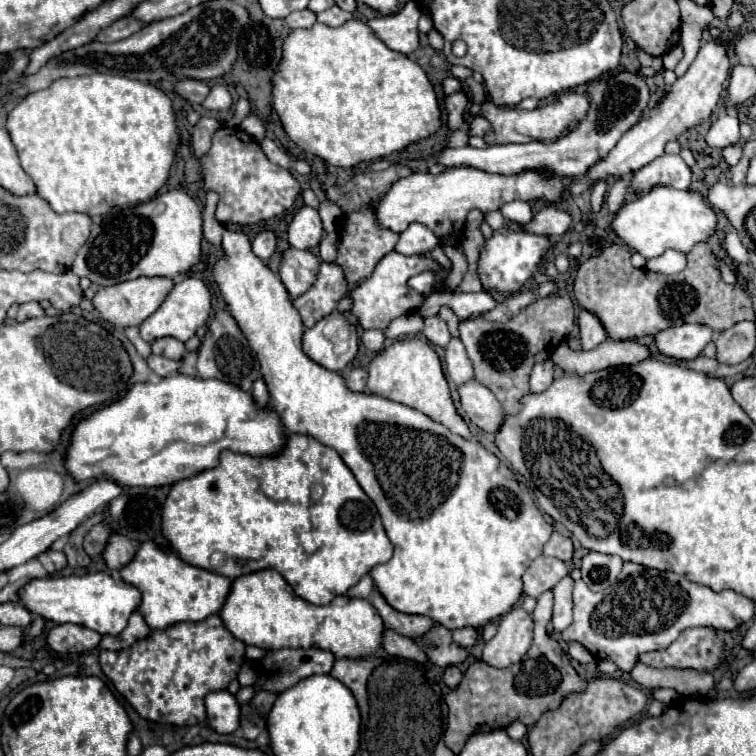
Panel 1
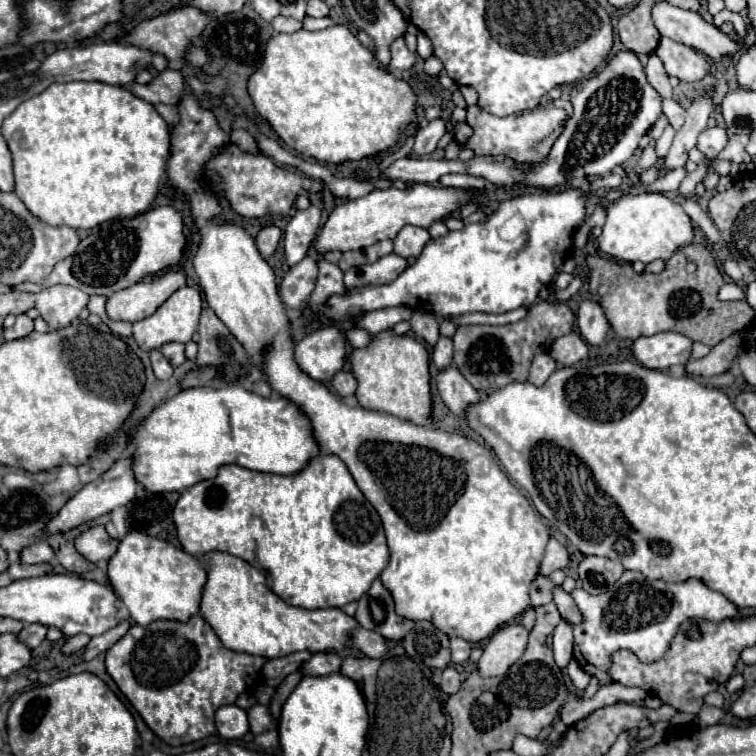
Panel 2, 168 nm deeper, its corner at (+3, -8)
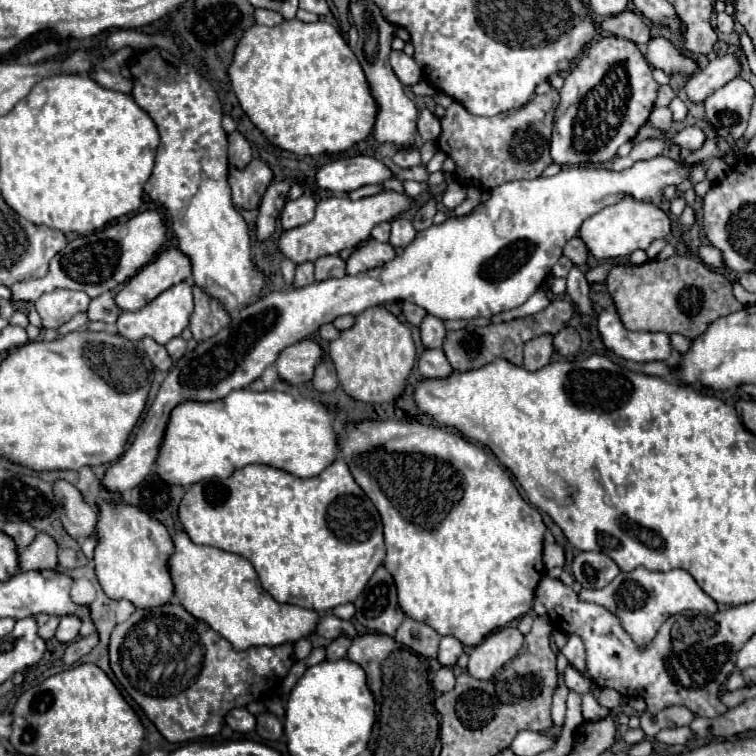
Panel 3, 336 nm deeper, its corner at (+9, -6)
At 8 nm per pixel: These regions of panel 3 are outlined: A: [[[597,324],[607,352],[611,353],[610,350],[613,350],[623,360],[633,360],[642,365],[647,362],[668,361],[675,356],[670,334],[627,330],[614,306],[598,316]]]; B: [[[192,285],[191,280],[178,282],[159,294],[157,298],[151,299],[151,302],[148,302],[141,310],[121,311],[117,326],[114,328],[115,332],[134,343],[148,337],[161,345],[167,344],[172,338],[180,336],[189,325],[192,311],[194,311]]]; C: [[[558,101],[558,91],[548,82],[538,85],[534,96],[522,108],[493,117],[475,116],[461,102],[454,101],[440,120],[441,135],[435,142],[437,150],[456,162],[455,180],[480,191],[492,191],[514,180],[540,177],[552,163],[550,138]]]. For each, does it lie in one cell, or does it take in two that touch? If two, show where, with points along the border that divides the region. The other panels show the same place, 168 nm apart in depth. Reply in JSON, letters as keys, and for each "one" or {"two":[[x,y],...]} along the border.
{"A":"one","B":"one","C":"one"}

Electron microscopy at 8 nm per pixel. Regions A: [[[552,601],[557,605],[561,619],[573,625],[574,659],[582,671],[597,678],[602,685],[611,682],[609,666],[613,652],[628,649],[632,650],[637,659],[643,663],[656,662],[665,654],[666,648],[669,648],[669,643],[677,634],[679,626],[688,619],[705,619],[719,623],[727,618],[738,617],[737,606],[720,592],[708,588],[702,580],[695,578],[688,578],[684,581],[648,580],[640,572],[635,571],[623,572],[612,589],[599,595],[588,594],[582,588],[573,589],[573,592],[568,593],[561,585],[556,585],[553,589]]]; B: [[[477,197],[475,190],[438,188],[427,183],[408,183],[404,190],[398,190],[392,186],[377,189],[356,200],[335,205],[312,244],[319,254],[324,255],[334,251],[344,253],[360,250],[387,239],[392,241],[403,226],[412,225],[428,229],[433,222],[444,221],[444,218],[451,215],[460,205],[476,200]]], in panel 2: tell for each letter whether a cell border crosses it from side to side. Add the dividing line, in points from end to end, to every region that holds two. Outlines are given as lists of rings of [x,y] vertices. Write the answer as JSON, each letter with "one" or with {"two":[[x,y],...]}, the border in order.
{"A":{"two":[[571,593],[570,596],[582,615],[580,622],[573,625]]},"B":"one"}

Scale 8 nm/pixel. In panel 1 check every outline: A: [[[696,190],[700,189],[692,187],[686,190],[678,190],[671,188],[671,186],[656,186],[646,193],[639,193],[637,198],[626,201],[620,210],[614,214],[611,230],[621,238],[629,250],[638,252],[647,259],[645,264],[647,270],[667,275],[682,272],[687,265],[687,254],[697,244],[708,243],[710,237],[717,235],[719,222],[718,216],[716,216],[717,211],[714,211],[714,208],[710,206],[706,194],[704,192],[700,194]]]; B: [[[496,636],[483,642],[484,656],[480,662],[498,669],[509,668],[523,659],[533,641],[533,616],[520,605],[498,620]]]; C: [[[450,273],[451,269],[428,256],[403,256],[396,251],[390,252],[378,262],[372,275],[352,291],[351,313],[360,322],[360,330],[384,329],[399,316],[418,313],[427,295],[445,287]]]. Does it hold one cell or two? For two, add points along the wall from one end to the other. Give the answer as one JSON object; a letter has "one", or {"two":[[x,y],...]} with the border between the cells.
{"A":{"two":[[686,255],[681,251],[669,248],[659,255],[647,259]]},"B":"one","C":{"two":[[431,292],[436,275],[429,270],[414,275],[408,282],[419,293],[426,295]]}}

